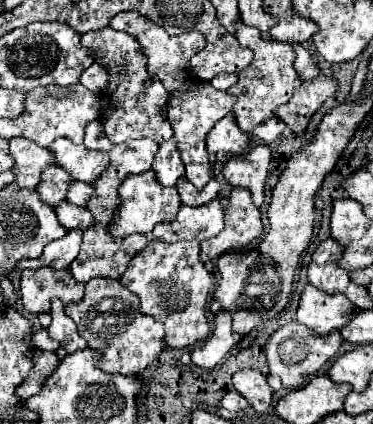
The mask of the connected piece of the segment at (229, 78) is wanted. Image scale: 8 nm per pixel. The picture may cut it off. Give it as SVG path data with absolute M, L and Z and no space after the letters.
M221 73L221 75L217 75L217 77L211 79L211 85L215 89L219 89L219 91L225 91L225 89L229 89L235 83L237 83L237 75L227 75L227 73Z

